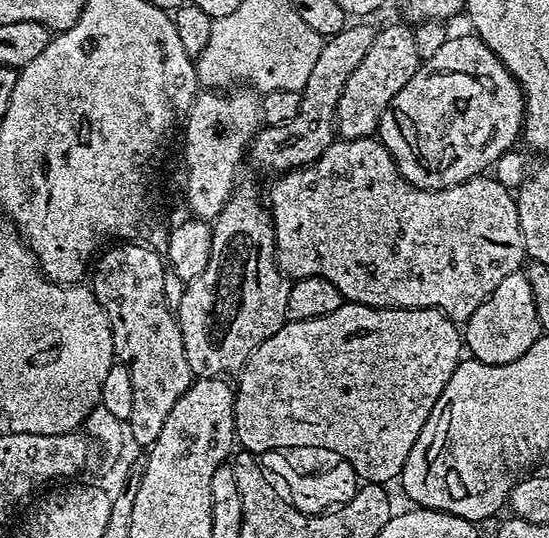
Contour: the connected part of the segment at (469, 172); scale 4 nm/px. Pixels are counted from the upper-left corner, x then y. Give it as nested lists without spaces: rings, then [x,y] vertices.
[[[466,33],[460,38],[447,37],[436,54],[420,65],[413,80],[393,96],[379,121],[379,141],[395,157],[401,176],[419,190],[444,190],[453,184],[480,177],[486,166],[487,169],[494,167],[495,161],[508,153],[514,147],[511,145],[521,138],[525,107],[519,82],[478,36]]]

